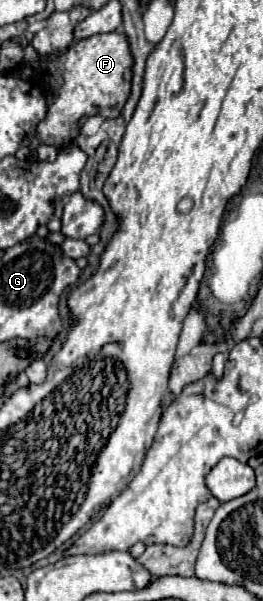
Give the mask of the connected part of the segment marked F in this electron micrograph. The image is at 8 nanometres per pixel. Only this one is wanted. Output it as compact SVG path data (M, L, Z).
M99 33L81 41L75 41L65 53L47 63L47 101L49 113L39 123L37 131L43 143L59 149L67 147L81 133L81 121L91 115L103 115L113 119L121 113L133 79L133 55L125 33Z

